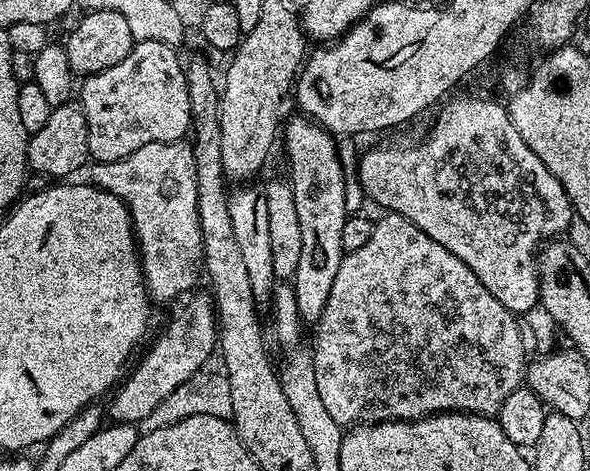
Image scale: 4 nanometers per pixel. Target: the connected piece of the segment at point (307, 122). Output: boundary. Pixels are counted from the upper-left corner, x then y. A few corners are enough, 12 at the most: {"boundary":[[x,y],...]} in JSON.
{"boundary":[[311,118],[282,126],[302,231],[297,312],[322,316],[350,217],[337,139]]}

